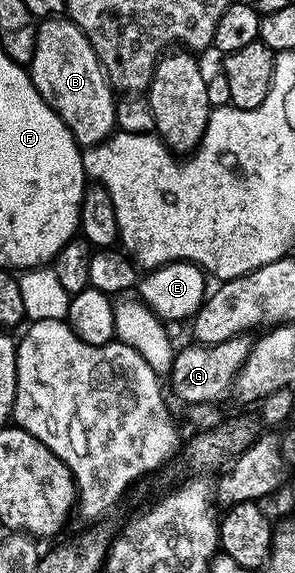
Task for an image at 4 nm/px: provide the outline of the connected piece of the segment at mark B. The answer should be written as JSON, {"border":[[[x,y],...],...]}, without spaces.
{"border":[[[53,18],[39,25],[30,75],[38,94],[60,115],[77,144],[100,144],[117,131],[117,93],[84,32],[71,20]]]}

